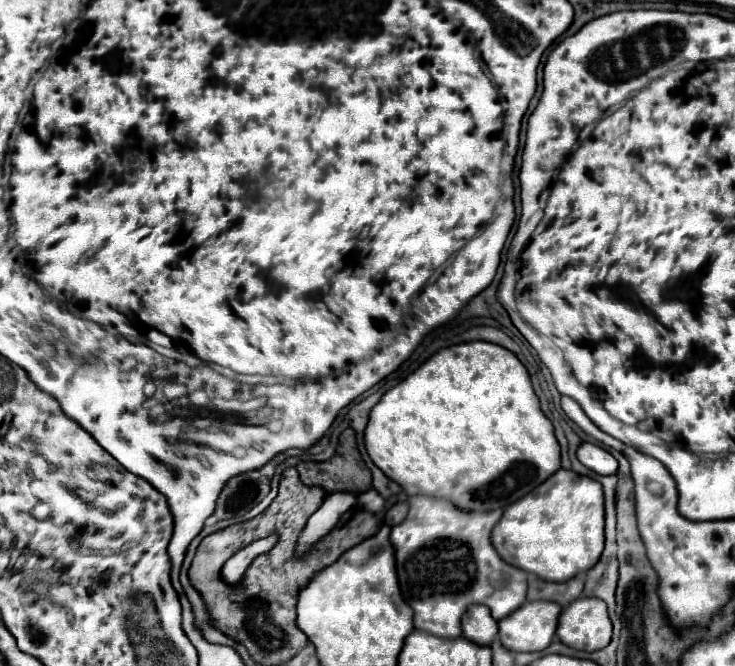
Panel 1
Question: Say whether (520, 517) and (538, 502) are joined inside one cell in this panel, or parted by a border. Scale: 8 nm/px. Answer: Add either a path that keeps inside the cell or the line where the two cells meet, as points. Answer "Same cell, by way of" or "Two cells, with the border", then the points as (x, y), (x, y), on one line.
Same cell, by way of (526, 508)

